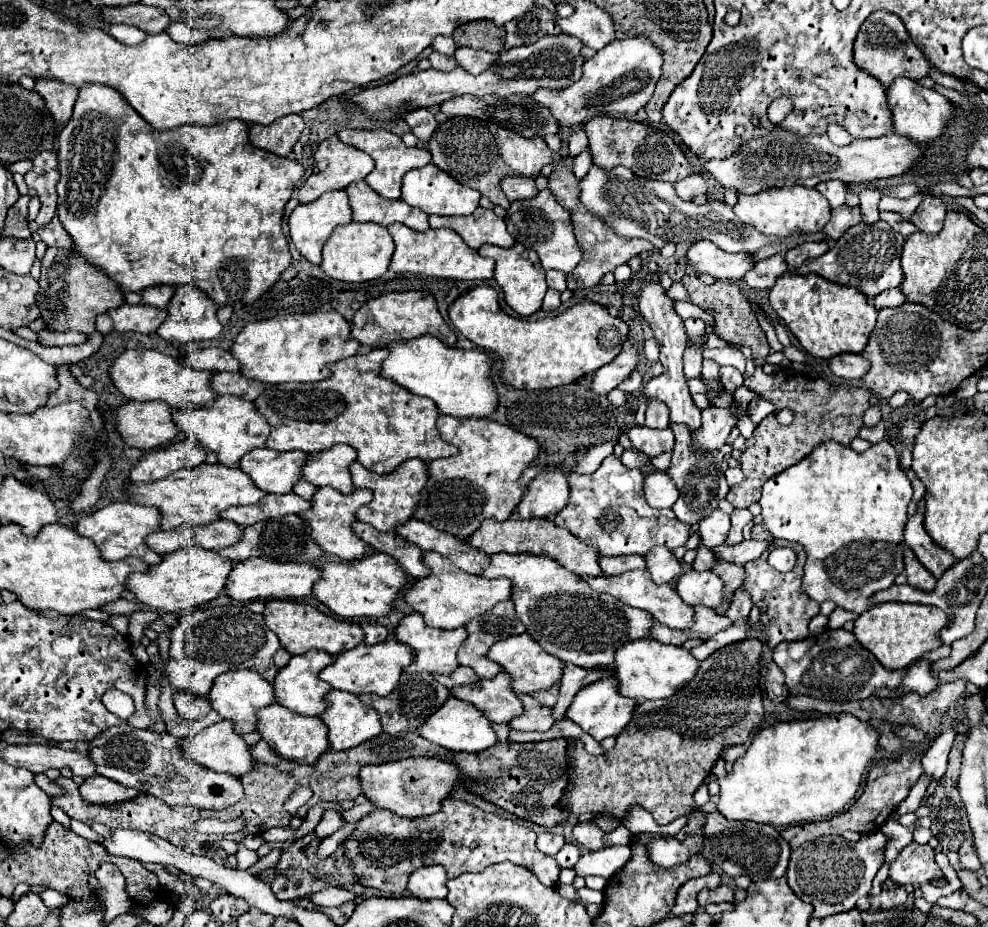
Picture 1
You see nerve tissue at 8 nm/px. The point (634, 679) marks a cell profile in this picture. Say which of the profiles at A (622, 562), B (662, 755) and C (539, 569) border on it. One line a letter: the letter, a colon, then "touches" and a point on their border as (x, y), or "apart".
A: apart
B: touches (677, 691)
C: touches (625, 646)

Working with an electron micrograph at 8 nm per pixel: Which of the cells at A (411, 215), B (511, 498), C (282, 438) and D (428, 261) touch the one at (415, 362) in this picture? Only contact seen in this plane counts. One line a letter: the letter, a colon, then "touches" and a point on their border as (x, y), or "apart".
A: apart
B: touches (464, 417)
C: touches (405, 387)
D: apart

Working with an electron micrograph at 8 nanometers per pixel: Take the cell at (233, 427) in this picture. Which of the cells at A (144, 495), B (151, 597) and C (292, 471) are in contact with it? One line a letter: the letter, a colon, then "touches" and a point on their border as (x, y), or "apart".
A: touches (227, 465)
B: apart
C: touches (248, 452)

